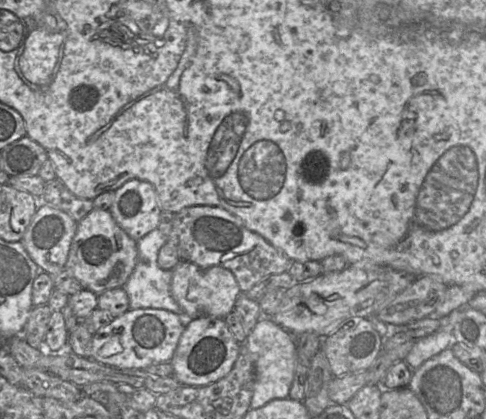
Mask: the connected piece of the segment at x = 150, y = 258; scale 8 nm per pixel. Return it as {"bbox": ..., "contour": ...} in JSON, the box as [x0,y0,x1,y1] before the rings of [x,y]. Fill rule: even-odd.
{"bbox":[122,228,188,321],"contour":[[[158,228],[137,241],[136,265],[122,288],[129,297],[129,308],[131,310],[140,308],[165,309],[179,315],[183,321],[186,321],[188,319],[186,314],[182,312],[171,294],[172,270],[164,270],[157,263],[159,250],[167,241],[168,237]]]}

